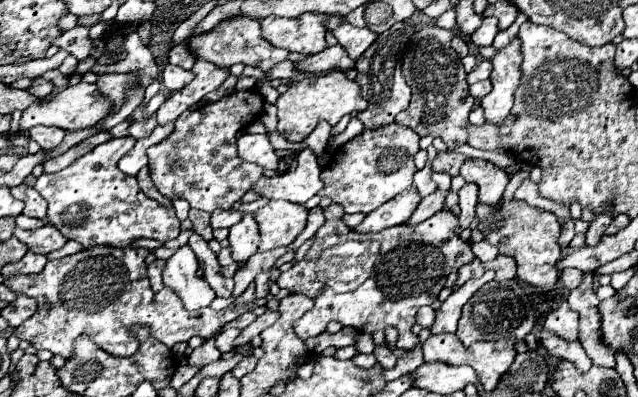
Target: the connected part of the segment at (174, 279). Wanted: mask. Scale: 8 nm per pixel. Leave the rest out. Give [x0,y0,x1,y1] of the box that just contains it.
[163,245,215,311]

